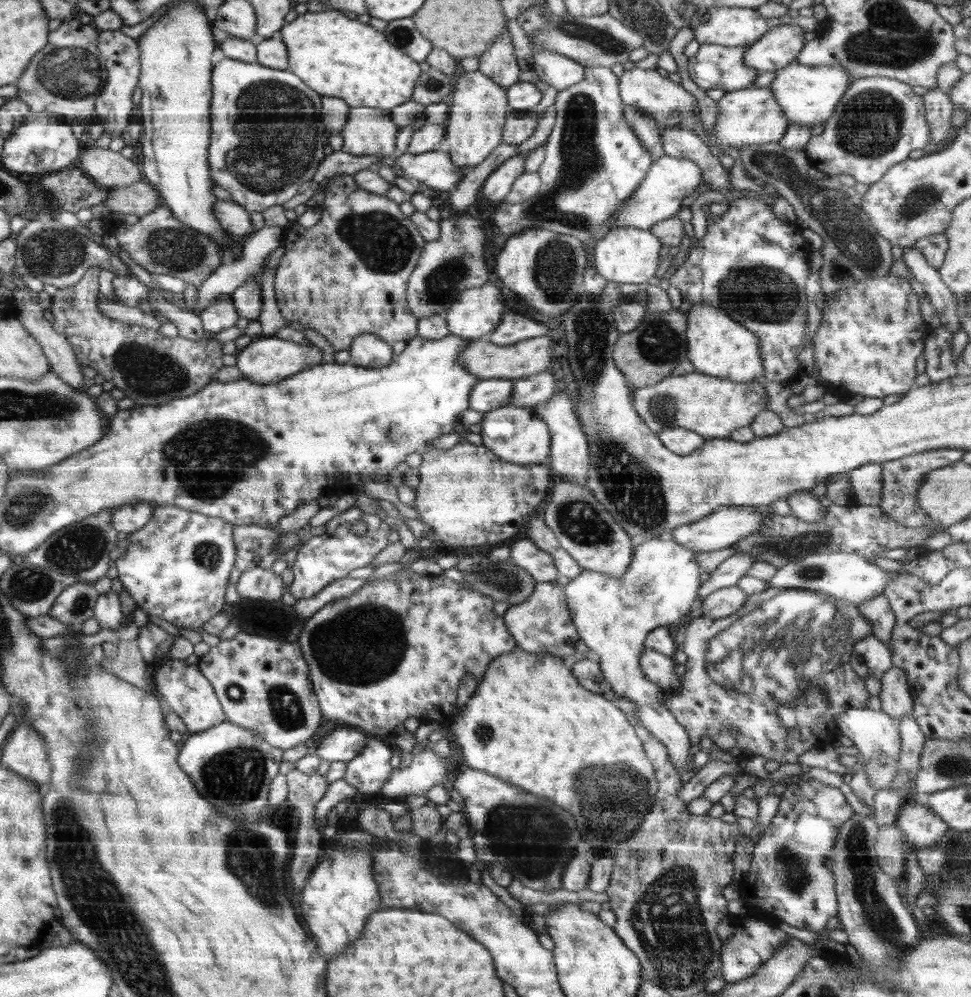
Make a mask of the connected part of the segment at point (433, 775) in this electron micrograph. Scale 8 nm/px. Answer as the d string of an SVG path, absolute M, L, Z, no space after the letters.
M430 748L421 754L414 755L414 760L407 768L394 769L386 783L382 786L380 794L392 800L401 800L410 795L425 795L431 787L438 782L445 782L449 795L453 792L448 784L448 766L452 764L447 760L437 758Z

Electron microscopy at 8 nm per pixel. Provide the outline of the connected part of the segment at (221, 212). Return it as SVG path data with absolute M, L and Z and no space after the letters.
M218 200L214 204L214 215L218 223L233 235L250 236L254 232L250 213L234 201Z

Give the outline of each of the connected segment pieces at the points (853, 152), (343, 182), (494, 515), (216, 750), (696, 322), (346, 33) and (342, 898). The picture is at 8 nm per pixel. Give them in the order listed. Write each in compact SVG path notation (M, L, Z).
M864 77L856 79L846 88L844 96L833 108L820 135L815 135L806 144L804 151L810 166L824 172L828 177L849 174L856 182L873 185L892 168L908 159L912 150L923 149L930 142L930 128L926 124L923 98L912 91L908 83L886 77Z
M342 173L330 177L328 185L326 185L323 192L324 202L319 206L321 209L320 220L314 226L304 227L295 224L292 228L285 226L281 229L283 236L281 246L284 246L284 255L280 259L274 280L275 300L277 301L280 313L284 315L284 319L287 321L299 322L304 328L314 330L326 337L326 340L334 348L334 352L347 350L362 334L374 334L390 345L393 345L395 342L408 342L408 340L414 339L417 336L417 322L419 319L414 318L414 315L410 314L407 310L406 288L409 277L419 262L419 256L426 241L422 238L418 229L416 229L416 225L410 221L410 217L407 217L400 211L399 204L388 199L386 196L362 189L354 181L354 175Z
M458 443L448 450L426 449L418 464L420 483L416 486L414 508L423 524L428 524L433 534L448 547L475 547L501 543L514 536L541 510L542 501L550 491L552 478L545 464L512 464L498 458L483 444Z
M232 721L214 725L199 733L188 734L186 742L182 745L177 764L181 766L198 793L206 798L210 804L218 808L218 812L233 820L247 818L253 820L260 815L262 809L268 806L268 794L273 779L279 774L279 766L283 762L281 748L271 746L262 735L256 731L246 729Z
M694 305L686 312L687 358L695 370L712 377L728 378L734 382L754 382L764 378L764 363L760 357L758 336L734 322L730 316L708 305Z
M339 10L298 15L281 28L280 39L287 48L290 72L294 72L304 84L308 84L318 94L342 98L352 108L376 108L390 112L394 107L411 98L414 85L421 74L419 62L412 60L390 42L386 42L386 35L383 32Z
M326 849L300 894L304 920L320 953L332 956L334 952L340 952L348 942L356 940L358 934L362 934L368 916L380 908L378 890L369 851Z

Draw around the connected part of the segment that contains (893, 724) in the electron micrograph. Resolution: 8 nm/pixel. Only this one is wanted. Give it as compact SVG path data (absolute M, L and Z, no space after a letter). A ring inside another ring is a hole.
M867 707L864 708L850 708L838 714L835 718L838 728L841 730L841 734L849 737L854 746L860 751L858 759L866 763L866 766L862 769L868 780L872 781L874 790L887 790L887 787L891 784L891 781L895 778L897 766L897 757L900 753L901 736L899 730L899 722L894 718L890 718L886 712L882 710L871 710Z

